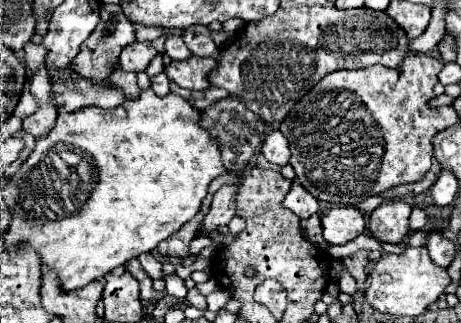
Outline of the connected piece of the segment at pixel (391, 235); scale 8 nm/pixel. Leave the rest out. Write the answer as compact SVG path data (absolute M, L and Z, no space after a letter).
M383 202L379 208L373 210L369 218L369 230L375 240L399 244L409 232L409 214L411 204L407 202Z

